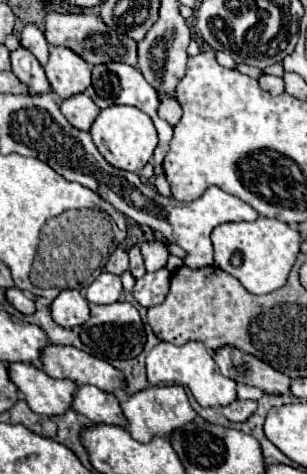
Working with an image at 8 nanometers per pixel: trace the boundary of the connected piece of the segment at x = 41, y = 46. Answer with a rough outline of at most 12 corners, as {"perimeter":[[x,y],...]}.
{"perimeter":[[27,23],[21,45],[39,59],[49,59],[49,45],[35,23]]}

